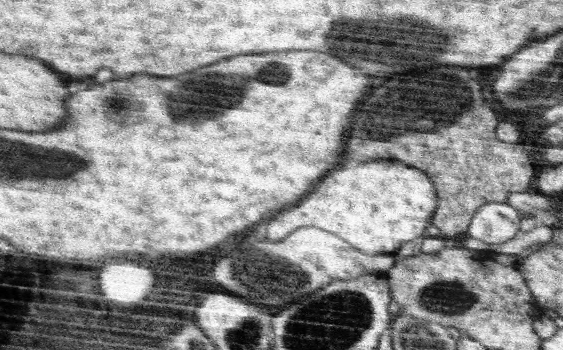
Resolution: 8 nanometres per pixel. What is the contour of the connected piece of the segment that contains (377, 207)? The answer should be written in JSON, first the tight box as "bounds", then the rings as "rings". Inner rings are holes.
{"bounds":[264,161,437,255],"rings":[[[366,161],[354,167],[338,167],[306,203],[282,211],[282,215],[264,225],[266,240],[280,242],[298,227],[316,226],[342,235],[342,239],[368,255],[396,255],[402,243],[424,233],[437,207],[437,188],[424,171],[398,161]]]}

